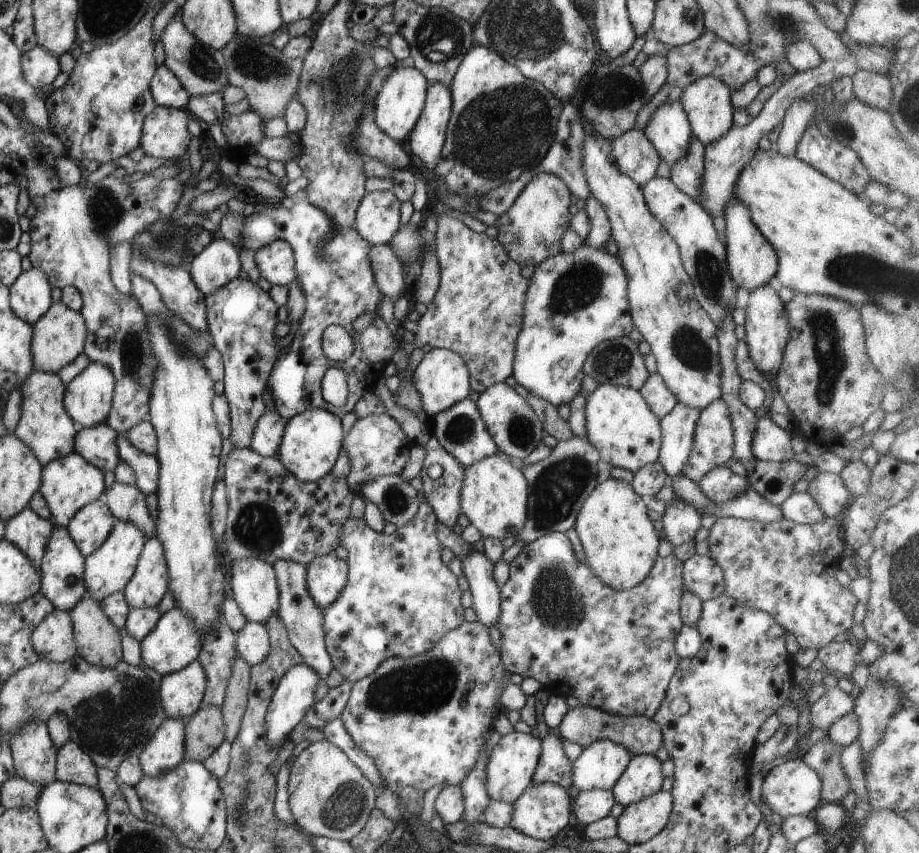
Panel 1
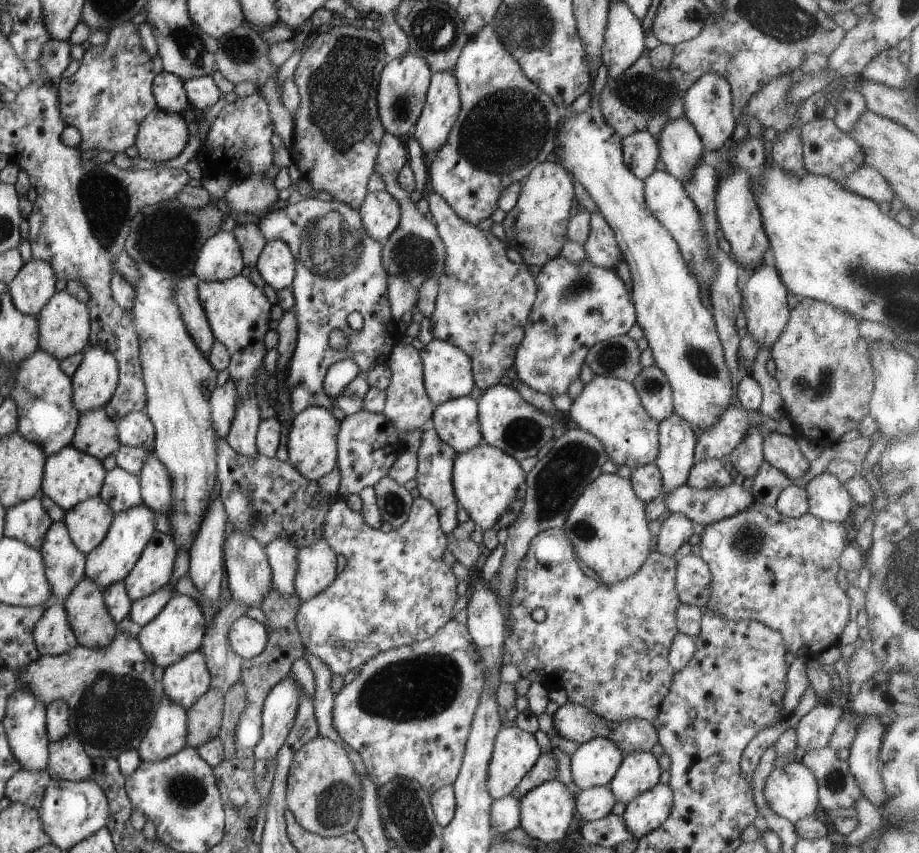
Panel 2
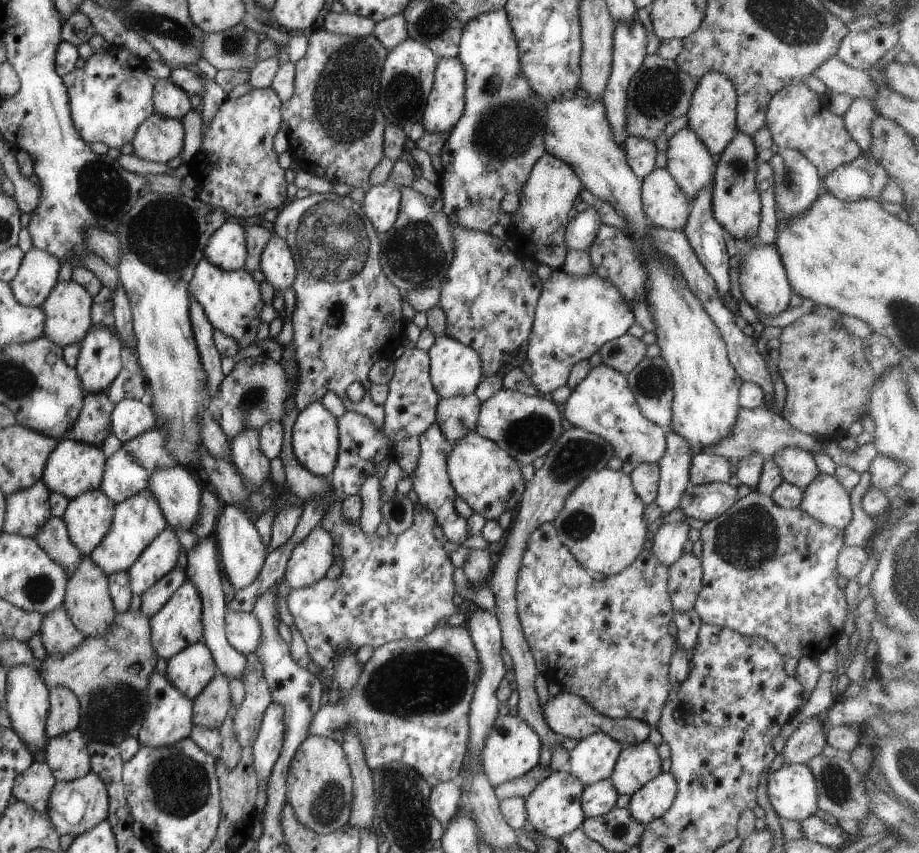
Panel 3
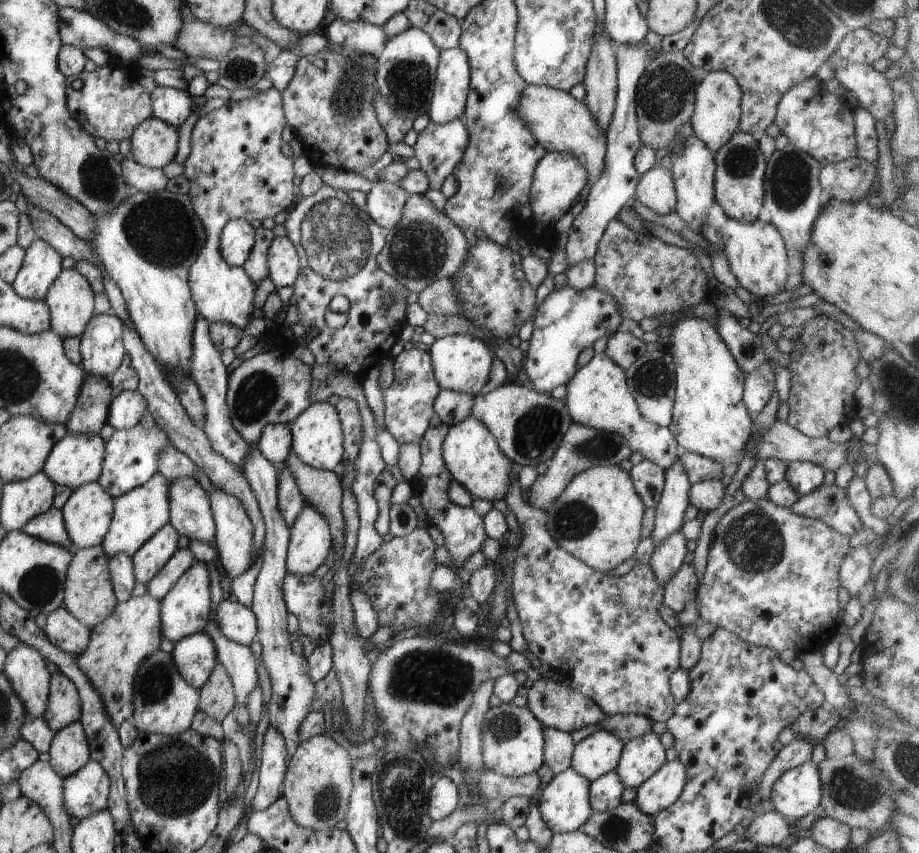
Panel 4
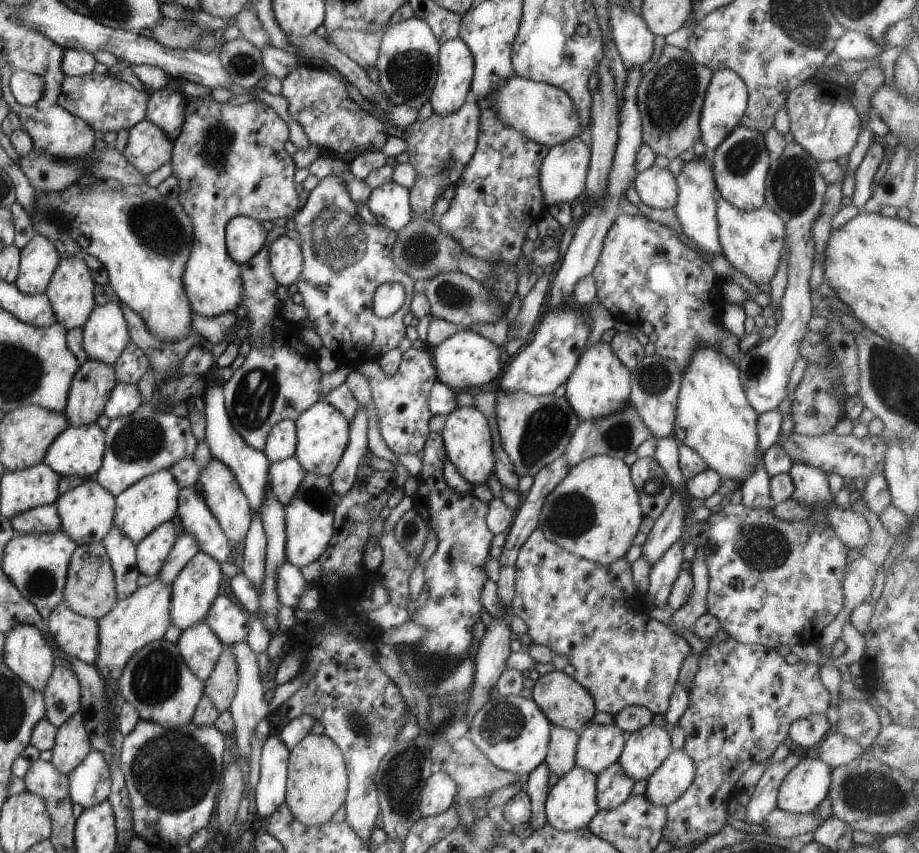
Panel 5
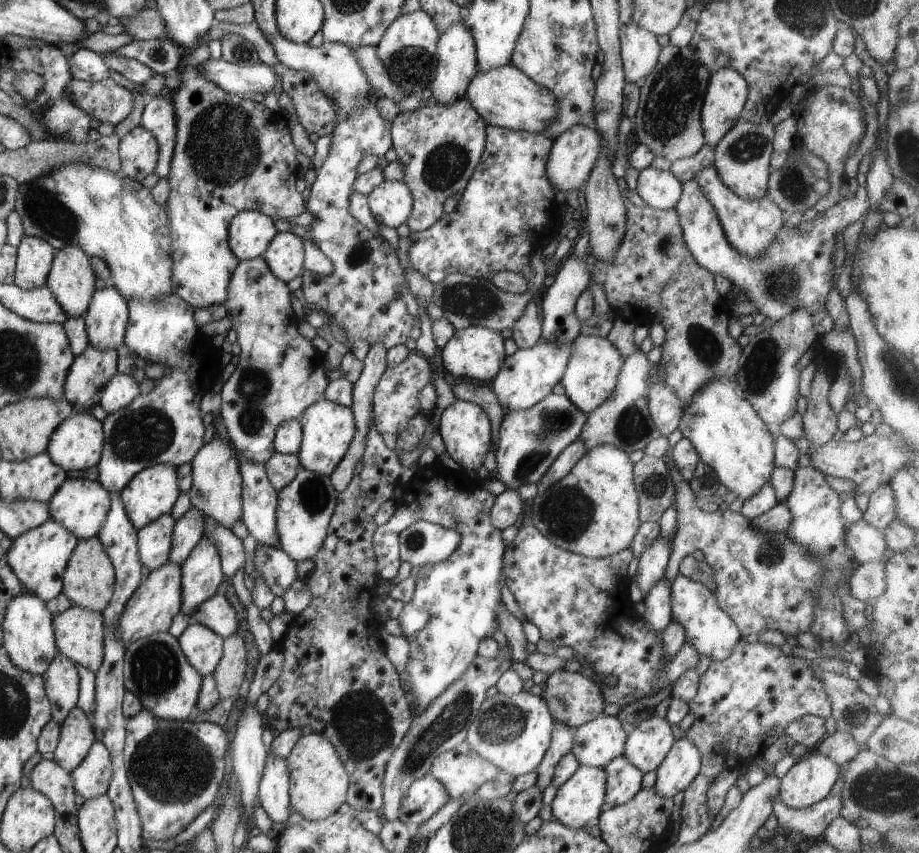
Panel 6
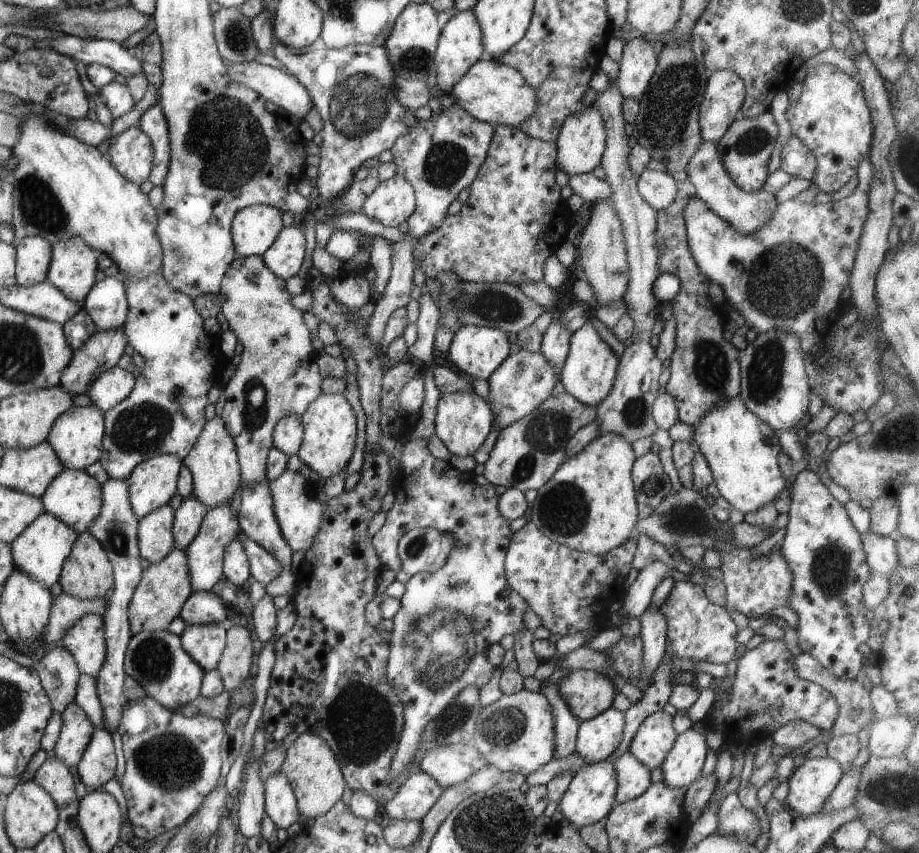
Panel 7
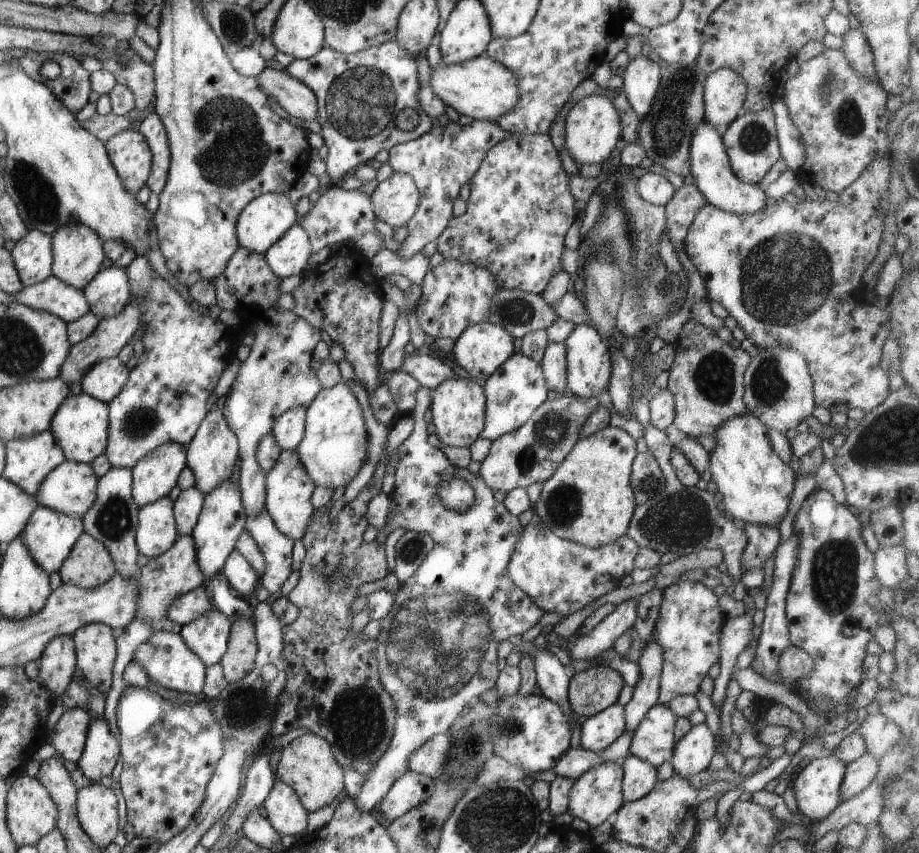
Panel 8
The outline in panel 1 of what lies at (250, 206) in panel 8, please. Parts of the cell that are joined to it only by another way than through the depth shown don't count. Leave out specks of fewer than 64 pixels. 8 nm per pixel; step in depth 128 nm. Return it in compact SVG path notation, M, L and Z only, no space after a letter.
M215 239L186 266L191 280L204 296L213 294L240 270L238 251L228 240Z

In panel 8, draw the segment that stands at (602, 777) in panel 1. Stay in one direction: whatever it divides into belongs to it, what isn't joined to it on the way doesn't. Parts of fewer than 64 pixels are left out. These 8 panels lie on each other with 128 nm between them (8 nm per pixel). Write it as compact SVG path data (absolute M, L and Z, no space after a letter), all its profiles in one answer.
M618 703L610 704L593 716L582 719L579 747L588 751L606 749L624 731L624 710Z

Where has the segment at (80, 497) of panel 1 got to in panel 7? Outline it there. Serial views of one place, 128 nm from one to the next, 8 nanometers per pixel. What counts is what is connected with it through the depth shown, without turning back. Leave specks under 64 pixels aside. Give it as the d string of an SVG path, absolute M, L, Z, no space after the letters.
M73 405L55 418L46 436L46 441L55 452L56 458L59 459L63 468L81 470L100 457L103 433L104 413L95 405L85 407Z

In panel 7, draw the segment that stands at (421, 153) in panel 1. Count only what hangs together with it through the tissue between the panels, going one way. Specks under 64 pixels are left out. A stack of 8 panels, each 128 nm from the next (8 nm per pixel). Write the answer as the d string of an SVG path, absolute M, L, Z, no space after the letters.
M472 9L453 14L444 28L440 30L436 49L434 50L434 65L436 66L434 90L444 92L447 96L453 85L479 58L482 58L482 35Z

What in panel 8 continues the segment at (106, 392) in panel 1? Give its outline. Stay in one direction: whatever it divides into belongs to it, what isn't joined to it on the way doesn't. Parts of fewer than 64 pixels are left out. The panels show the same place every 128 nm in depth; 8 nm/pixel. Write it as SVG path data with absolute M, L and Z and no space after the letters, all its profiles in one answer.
M110 265L109 268L99 271L82 291L89 307L88 312L96 316L97 320L115 316L130 300L126 272L115 265Z

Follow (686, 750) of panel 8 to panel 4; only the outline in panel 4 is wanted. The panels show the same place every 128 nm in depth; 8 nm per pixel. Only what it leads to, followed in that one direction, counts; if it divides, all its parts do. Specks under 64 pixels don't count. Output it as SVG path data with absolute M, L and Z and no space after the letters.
M675 759L665 761L647 780L637 788L634 805L643 814L653 816L675 802L686 781L684 766Z

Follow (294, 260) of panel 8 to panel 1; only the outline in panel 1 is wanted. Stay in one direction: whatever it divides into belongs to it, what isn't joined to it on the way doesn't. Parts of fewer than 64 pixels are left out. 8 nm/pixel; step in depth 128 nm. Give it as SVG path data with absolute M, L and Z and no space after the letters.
M281 239L274 240L254 254L255 266L263 278L274 285L288 285L296 278L291 247Z

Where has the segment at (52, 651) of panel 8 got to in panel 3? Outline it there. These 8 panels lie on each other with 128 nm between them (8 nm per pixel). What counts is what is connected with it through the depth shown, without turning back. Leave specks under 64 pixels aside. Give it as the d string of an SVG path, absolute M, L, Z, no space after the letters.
M50 687L48 690L48 713L44 726L45 738L62 735L78 725L78 700L65 687Z

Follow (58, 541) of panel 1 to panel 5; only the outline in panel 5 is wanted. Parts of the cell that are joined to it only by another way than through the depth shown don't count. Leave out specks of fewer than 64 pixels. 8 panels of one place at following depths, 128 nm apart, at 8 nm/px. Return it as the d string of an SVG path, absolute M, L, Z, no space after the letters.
M54 504L30 508L9 520L15 533L54 533L60 530L60 520Z

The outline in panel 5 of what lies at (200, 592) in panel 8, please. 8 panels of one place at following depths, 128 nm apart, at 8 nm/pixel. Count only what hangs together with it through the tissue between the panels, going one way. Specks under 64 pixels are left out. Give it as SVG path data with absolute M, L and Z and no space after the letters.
M217 595L203 622L223 645L244 642L249 630L249 613L224 595Z

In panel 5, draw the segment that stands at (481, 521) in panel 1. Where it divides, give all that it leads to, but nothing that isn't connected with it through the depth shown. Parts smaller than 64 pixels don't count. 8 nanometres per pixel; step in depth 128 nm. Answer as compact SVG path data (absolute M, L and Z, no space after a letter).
M459 405L450 412L439 433L442 436L445 456L453 464L457 472L471 485L486 484L489 475L493 475L495 462L492 451L491 431L485 416L474 406Z

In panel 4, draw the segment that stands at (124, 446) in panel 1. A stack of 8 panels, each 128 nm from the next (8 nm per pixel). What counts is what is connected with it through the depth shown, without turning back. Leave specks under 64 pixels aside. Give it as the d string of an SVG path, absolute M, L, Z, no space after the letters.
M187 475L168 484L168 523L179 535L203 544L214 544L210 500L197 481Z

